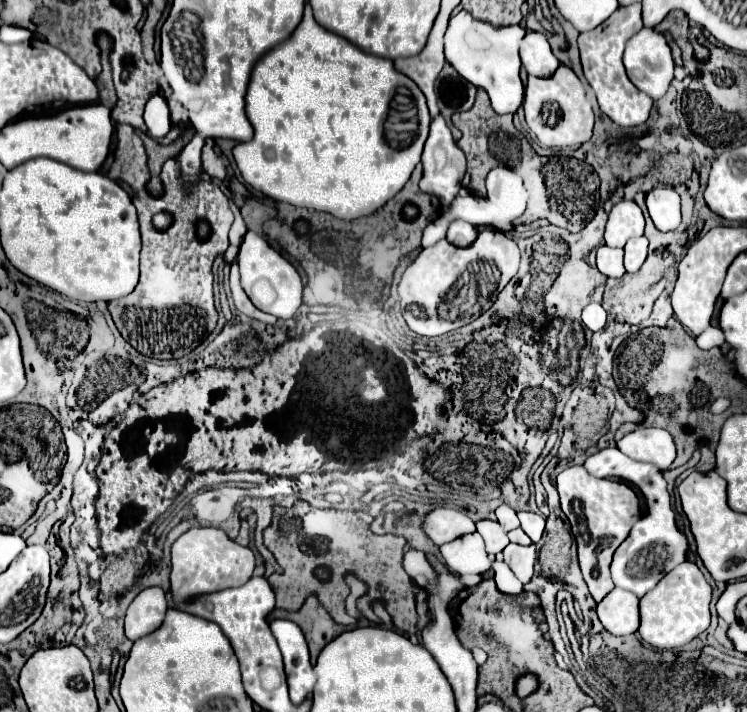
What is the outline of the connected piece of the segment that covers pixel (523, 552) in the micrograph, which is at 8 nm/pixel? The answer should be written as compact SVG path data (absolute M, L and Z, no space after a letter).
M510 543L504 551L504 561L506 565L512 569L512 573L522 581L522 583L528 583L534 575L534 565L538 561L538 553L536 553L536 547L534 545L528 545L528 547L522 547L522 545L514 545Z

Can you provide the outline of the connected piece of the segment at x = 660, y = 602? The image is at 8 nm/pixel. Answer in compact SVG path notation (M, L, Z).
M684 561L682 565L676 565L650 593L640 599L640 637L656 649L676 649L690 643L710 625L710 597L712 587L694 563Z

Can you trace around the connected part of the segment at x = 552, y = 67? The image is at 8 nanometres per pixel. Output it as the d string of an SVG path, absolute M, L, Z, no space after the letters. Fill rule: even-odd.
M528 31L520 43L520 61L522 61L522 67L528 71L528 75L534 75L534 77L550 77L560 65L546 37L534 31Z

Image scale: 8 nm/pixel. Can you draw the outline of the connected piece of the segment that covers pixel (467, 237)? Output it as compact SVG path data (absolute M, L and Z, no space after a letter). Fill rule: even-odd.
M456 219L450 223L448 227L448 233L446 233L446 239L452 243L452 245L470 245L478 235L478 229L462 219Z

